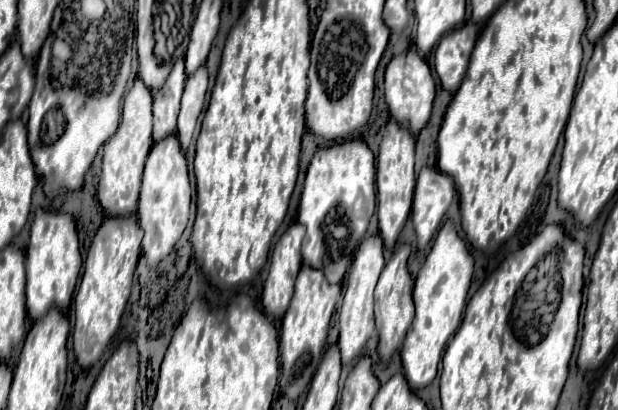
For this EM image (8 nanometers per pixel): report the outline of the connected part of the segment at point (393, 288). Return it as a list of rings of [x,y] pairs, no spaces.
[[[397,243],[393,249],[391,259],[385,263],[381,277],[375,287],[375,319],[377,319],[377,331],[379,331],[379,355],[381,359],[389,359],[393,351],[401,349],[403,335],[411,327],[411,319],[415,315],[413,307],[413,279],[407,271],[407,259],[409,259],[409,245]]]

